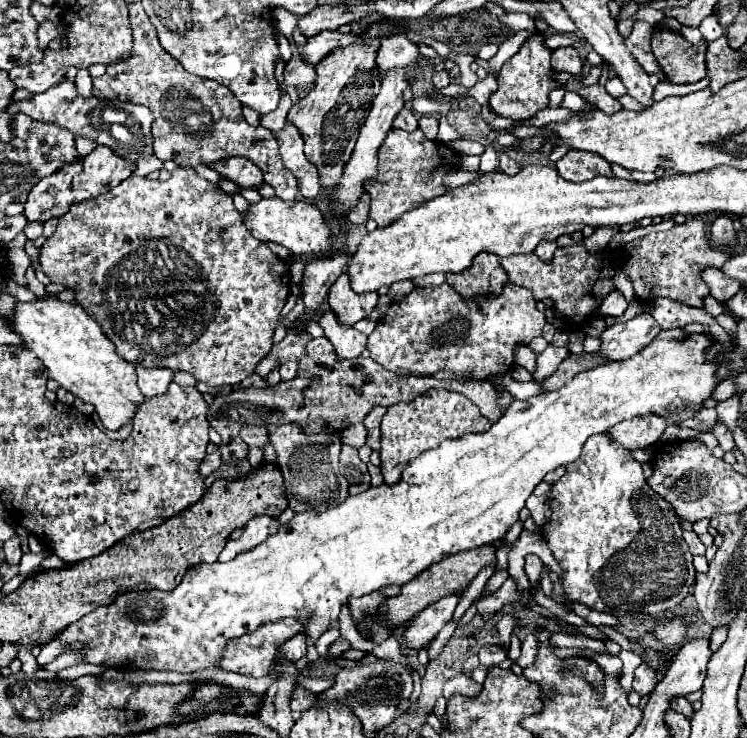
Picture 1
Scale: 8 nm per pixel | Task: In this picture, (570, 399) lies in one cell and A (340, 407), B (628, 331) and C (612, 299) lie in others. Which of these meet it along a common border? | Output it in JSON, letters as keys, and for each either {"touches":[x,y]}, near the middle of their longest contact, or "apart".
{"A":{"touches":[501,416]},"B":{"touches":[633,354]},"C":"apart"}

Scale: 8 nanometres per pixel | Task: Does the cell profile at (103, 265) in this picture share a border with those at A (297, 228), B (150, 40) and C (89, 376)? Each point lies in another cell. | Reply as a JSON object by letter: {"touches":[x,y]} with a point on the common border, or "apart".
{"A":{"touches":[249,232]},"B":{"touches":[187,166]},"C":{"touches":[104,333]}}

